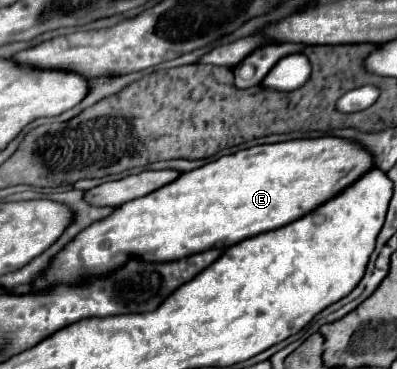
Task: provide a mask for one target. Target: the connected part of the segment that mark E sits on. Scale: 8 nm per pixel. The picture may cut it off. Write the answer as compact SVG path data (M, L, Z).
M317 137L317 139L293 139L273 145L257 145L233 155L219 157L199 169L181 173L173 183L117 207L107 219L101 219L81 231L53 261L45 275L35 279L35 291L47 289L59 277L79 277L79 273L103 273L111 265L123 265L131 253L147 257L147 261L171 261L171 257L187 257L187 253L199 253L199 249L211 249L211 245L235 245L253 235L289 225L303 215L311 213L325 201L339 195L353 185L369 169L375 167L373 155L357 141L341 137Z

